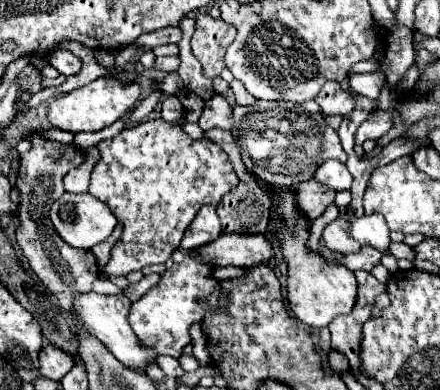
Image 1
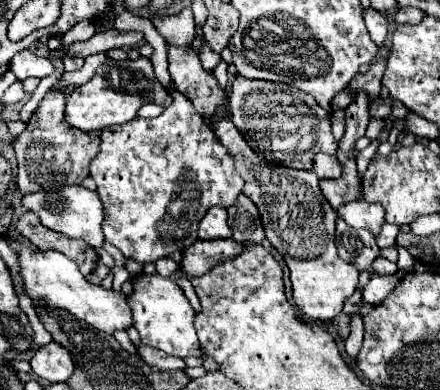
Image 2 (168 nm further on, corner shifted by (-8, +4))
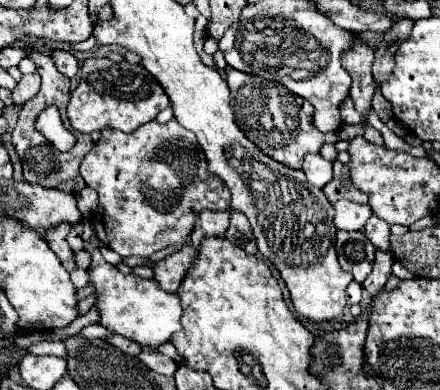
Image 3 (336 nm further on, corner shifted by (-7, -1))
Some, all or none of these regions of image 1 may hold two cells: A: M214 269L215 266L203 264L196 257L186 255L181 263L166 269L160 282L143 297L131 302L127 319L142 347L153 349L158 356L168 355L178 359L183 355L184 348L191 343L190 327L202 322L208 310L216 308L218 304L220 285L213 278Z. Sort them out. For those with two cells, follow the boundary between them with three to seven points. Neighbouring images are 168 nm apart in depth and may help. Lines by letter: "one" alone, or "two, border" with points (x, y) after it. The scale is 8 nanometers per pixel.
A: one

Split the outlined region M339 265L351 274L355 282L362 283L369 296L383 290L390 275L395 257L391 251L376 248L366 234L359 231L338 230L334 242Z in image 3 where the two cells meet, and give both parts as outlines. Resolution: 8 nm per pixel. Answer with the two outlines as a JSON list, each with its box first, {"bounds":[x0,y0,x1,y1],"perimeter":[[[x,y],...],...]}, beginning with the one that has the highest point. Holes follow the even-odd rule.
[{"bounds":[334,230,376,282],"perimeter":[[[338,230],[334,242],[339,265],[355,282],[365,281],[373,267],[376,246],[359,231]]]},{"bounds":[362,248,395,297],"perimeter":[[[376,248],[371,272],[365,281],[362,282],[362,287],[368,292],[369,296],[375,297],[383,290],[392,274],[391,266],[393,266],[393,262],[395,261],[395,257],[393,257],[391,251],[387,252]]]}]

